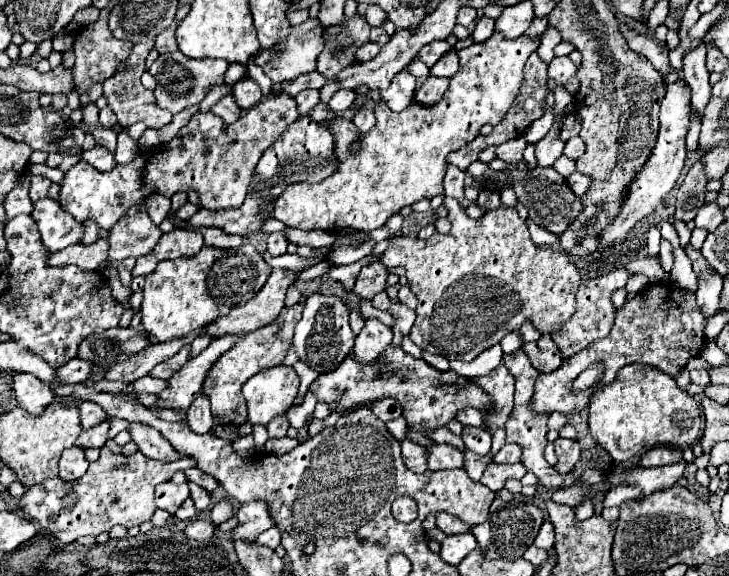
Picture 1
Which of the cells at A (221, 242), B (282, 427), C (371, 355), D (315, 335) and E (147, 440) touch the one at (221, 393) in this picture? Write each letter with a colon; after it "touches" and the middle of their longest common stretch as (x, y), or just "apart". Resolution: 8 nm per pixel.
A: apart
B: apart
C: apart
D: touches (296, 324)
E: apart

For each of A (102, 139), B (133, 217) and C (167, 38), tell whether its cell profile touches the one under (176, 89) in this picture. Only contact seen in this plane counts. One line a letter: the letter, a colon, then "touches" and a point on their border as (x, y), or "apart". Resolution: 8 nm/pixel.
A: apart
B: apart
C: touches (169, 52)

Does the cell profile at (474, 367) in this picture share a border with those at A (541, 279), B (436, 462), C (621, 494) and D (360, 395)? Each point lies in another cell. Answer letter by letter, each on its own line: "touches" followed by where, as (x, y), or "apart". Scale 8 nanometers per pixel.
A: touches (476, 356)
B: apart
C: apart
D: touches (460, 375)

